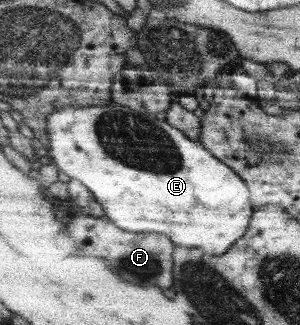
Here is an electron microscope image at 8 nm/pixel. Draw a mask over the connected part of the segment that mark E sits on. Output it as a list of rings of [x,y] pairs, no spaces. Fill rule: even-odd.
[[[110,101],[102,107],[58,109],[52,111],[47,122],[48,148],[59,172],[82,182],[118,228],[126,232],[160,232],[175,246],[196,246],[208,254],[224,254],[246,235],[255,214],[247,183],[199,141],[193,141],[166,120]]]

